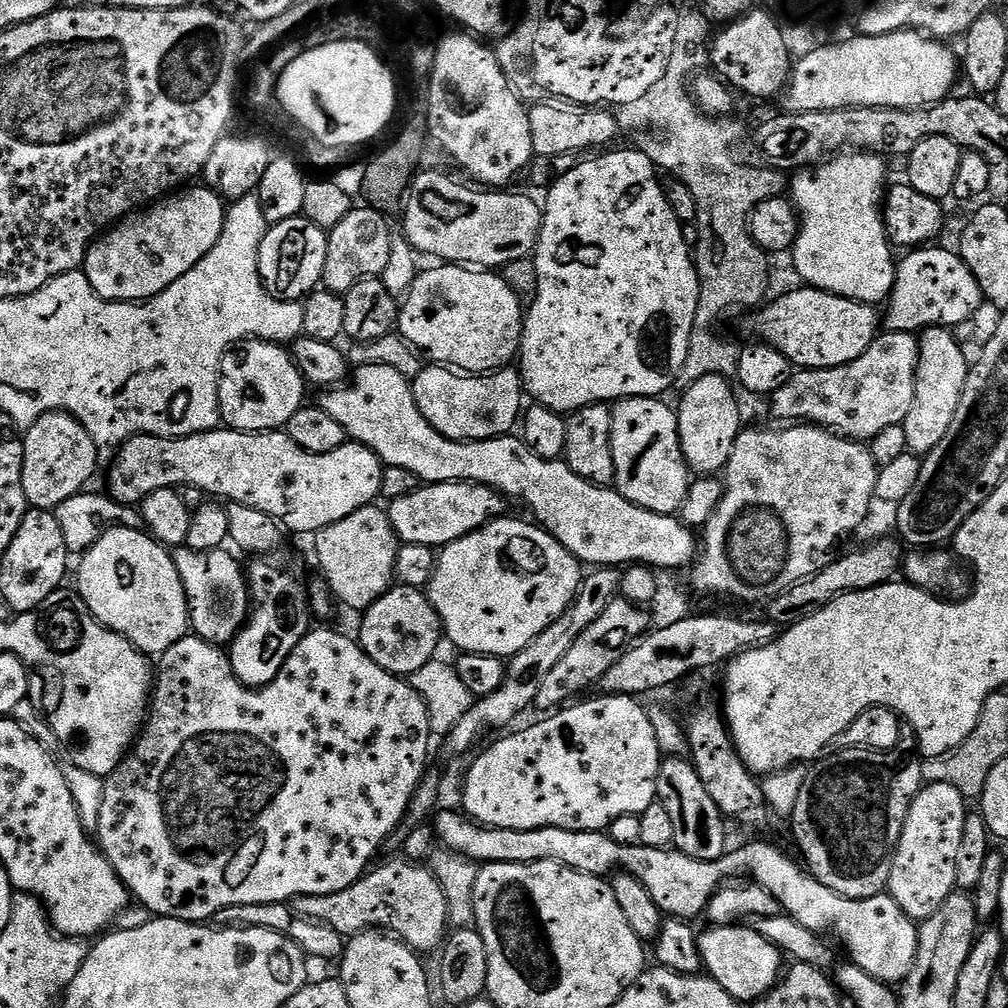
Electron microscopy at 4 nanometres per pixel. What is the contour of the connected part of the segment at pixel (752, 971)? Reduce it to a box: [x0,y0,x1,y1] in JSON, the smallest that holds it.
[700,922,782,1002]

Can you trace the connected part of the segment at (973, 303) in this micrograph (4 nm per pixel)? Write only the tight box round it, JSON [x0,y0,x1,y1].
[882,246,985,333]

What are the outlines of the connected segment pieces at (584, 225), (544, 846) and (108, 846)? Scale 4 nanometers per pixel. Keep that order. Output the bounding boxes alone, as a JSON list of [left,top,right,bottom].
[[518,150,700,414],[435,811,918,986],[94,626,431,922]]

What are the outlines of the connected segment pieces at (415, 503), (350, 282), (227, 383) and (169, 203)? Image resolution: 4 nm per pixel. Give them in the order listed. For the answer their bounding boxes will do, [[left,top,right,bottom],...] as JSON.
[[386,484,505,550],[323,206,394,294],[220,340,305,432],[82,187,226,302]]

